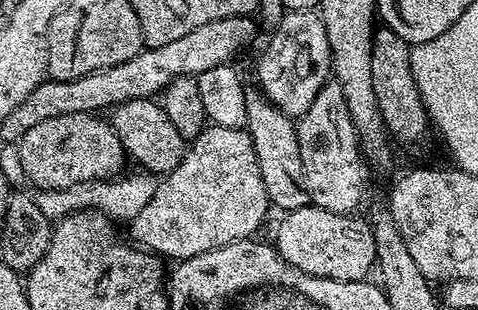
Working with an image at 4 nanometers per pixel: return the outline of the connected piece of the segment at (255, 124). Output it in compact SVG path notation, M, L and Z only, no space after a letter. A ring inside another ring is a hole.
M251 87L245 89L246 115L248 117L247 128L251 139L255 143L255 151L259 159L259 171L263 175L263 187L267 187L267 195L274 206L281 211L298 209L310 204L309 193L301 180L303 178L303 159L299 151L299 139L297 138L297 126L294 118L288 117L278 105L274 105L260 88Z

